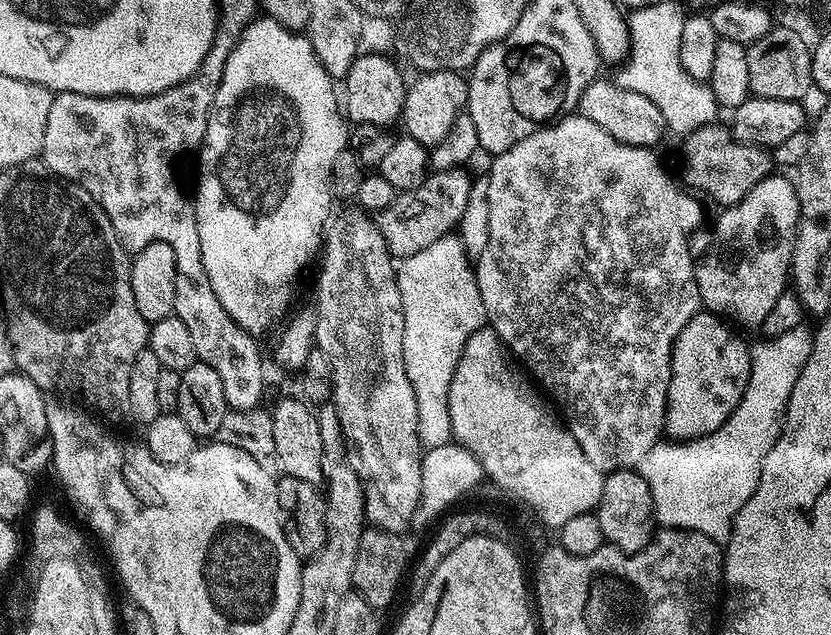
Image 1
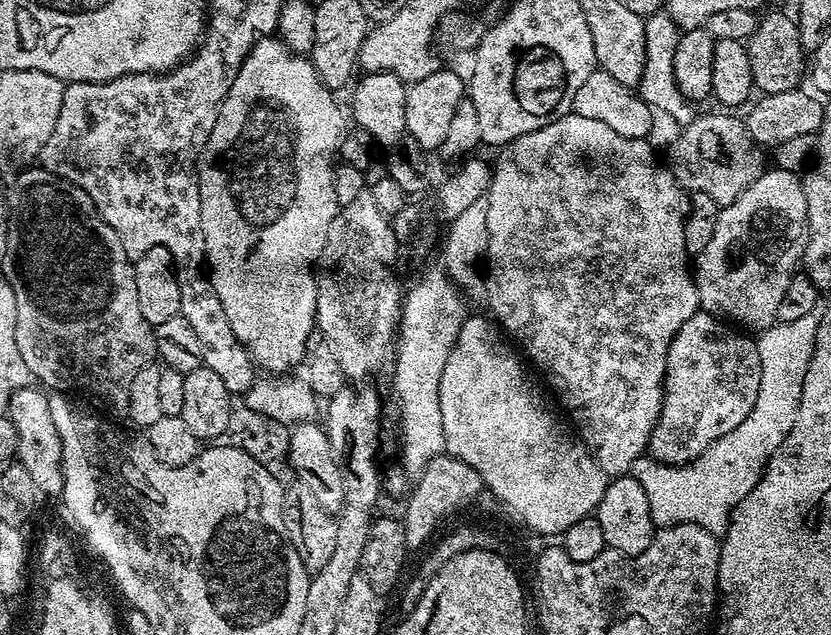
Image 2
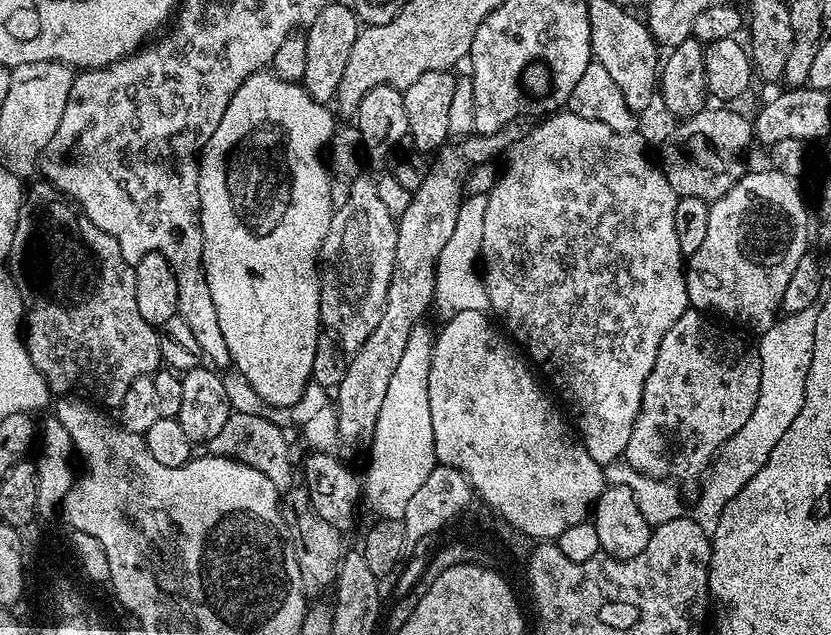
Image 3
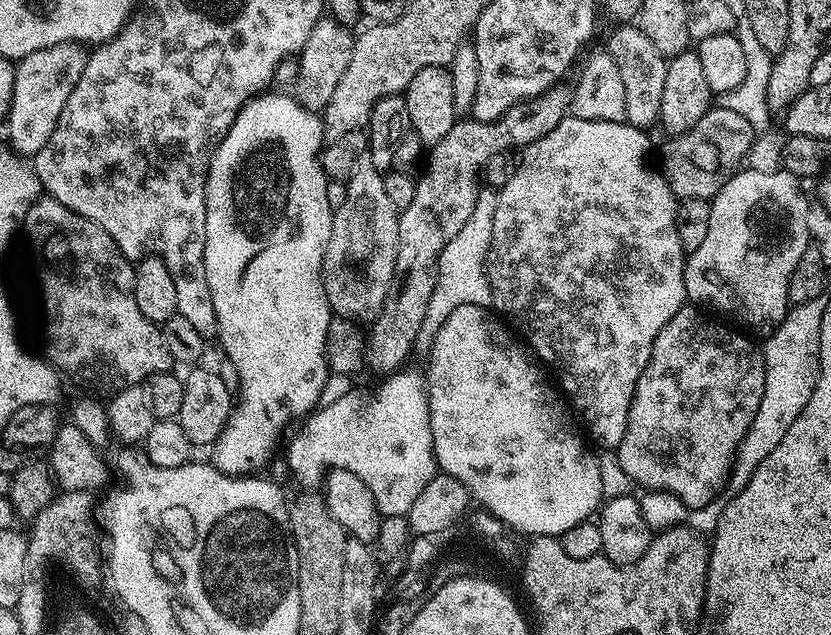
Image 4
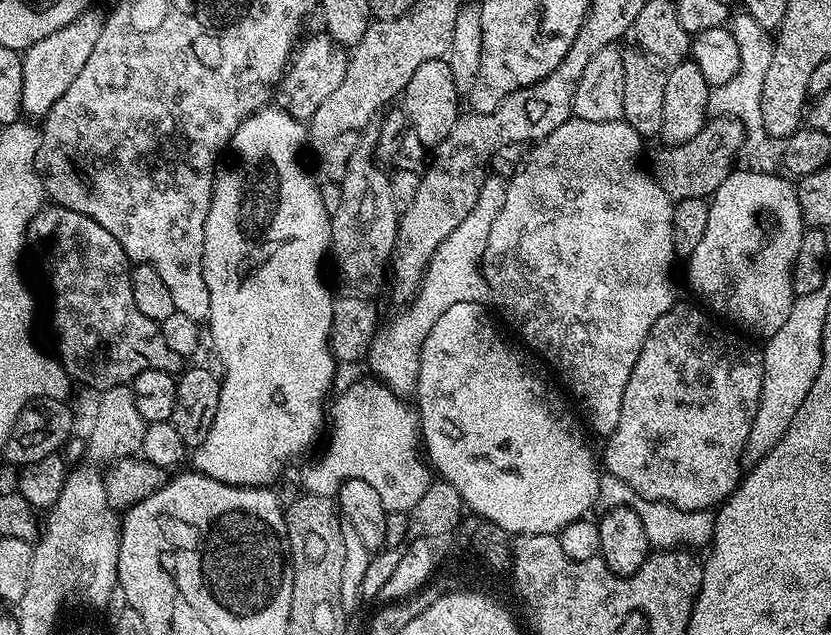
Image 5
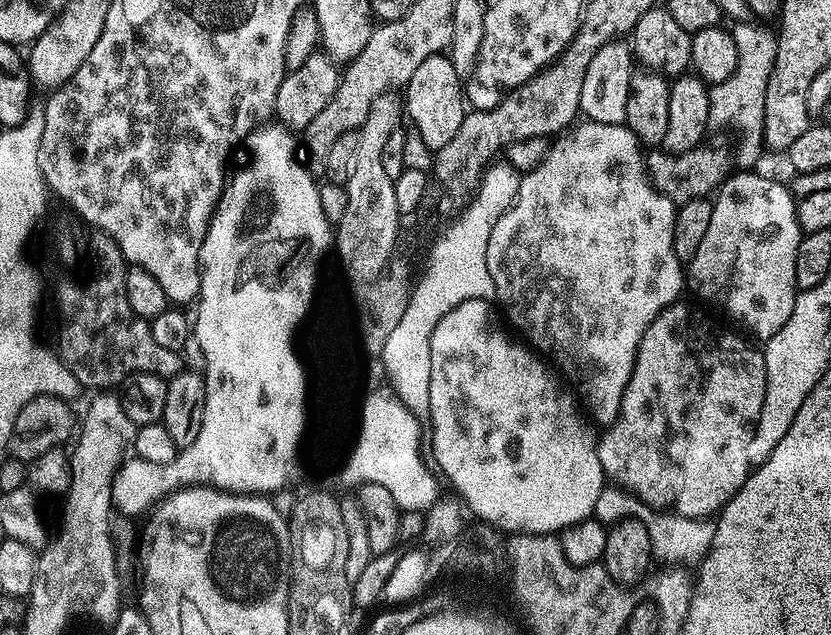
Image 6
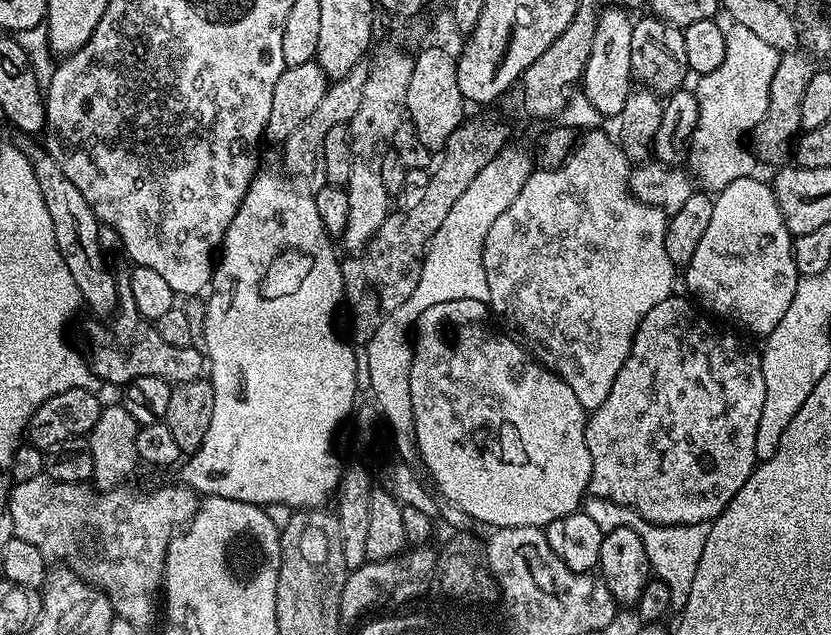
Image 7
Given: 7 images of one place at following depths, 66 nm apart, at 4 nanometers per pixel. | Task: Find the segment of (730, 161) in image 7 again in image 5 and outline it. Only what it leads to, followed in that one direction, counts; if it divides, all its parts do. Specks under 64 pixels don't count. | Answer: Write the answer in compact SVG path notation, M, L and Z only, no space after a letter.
M740 12L731 19L730 27L739 48L738 73L730 82L713 88L708 93L708 110L712 116L728 116L743 124L745 130L745 149L747 151L760 147L767 141L765 127L762 126L762 85L767 68L773 57L775 41L771 33L757 24L748 13Z

